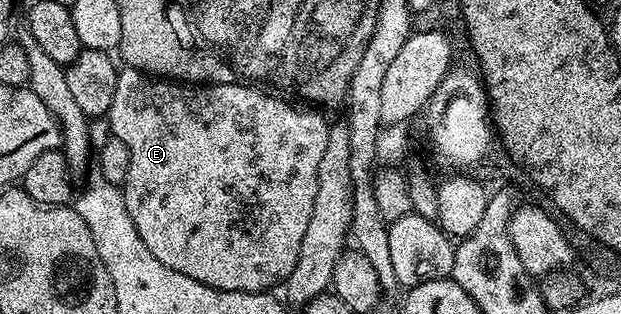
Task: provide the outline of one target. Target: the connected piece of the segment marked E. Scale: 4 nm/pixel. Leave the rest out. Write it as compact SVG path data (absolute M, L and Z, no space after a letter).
M125 66L117 74L116 84L114 85L114 101L110 101L110 109L106 118L111 134L122 141L130 153L129 172L126 173L126 179L122 186L126 209L130 209L130 218L134 220L134 229L138 229L138 237L142 237L142 241L146 241L146 249L150 249L150 253L154 253L154 257L158 257L158 261L162 261L162 265L170 265L170 269L174 269L178 273L186 273L186 277L194 277L194 281L202 281L202 285L210 285L219 291L268 291L272 289L275 283L283 284L287 280L290 269L294 269L294 261L298 261L298 249L302 249L302 237L306 233L306 224L310 221L310 212L314 209L314 193L318 193L318 165L322 162L322 153L326 153L326 141L328 140L328 128L330 126L329 120L324 120L316 112L319 110L304 109L308 111L299 111L296 107L299 106L293 105L283 97L277 97L259 86L246 83L185 85L179 81L169 81L153 77L143 71L135 71L130 66Z

